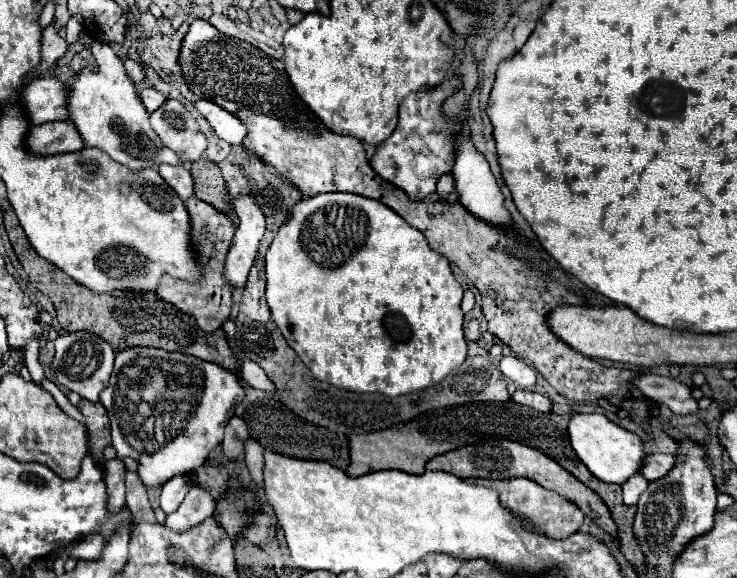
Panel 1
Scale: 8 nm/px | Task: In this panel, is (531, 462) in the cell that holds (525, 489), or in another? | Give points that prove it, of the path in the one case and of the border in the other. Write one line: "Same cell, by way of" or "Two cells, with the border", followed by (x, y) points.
Two cells, with the border (472, 479), (506, 480), (518, 477), (528, 478), (539, 484), (539, 486), (552, 490), (563, 496), (563, 498), (572, 500), (577, 506)

